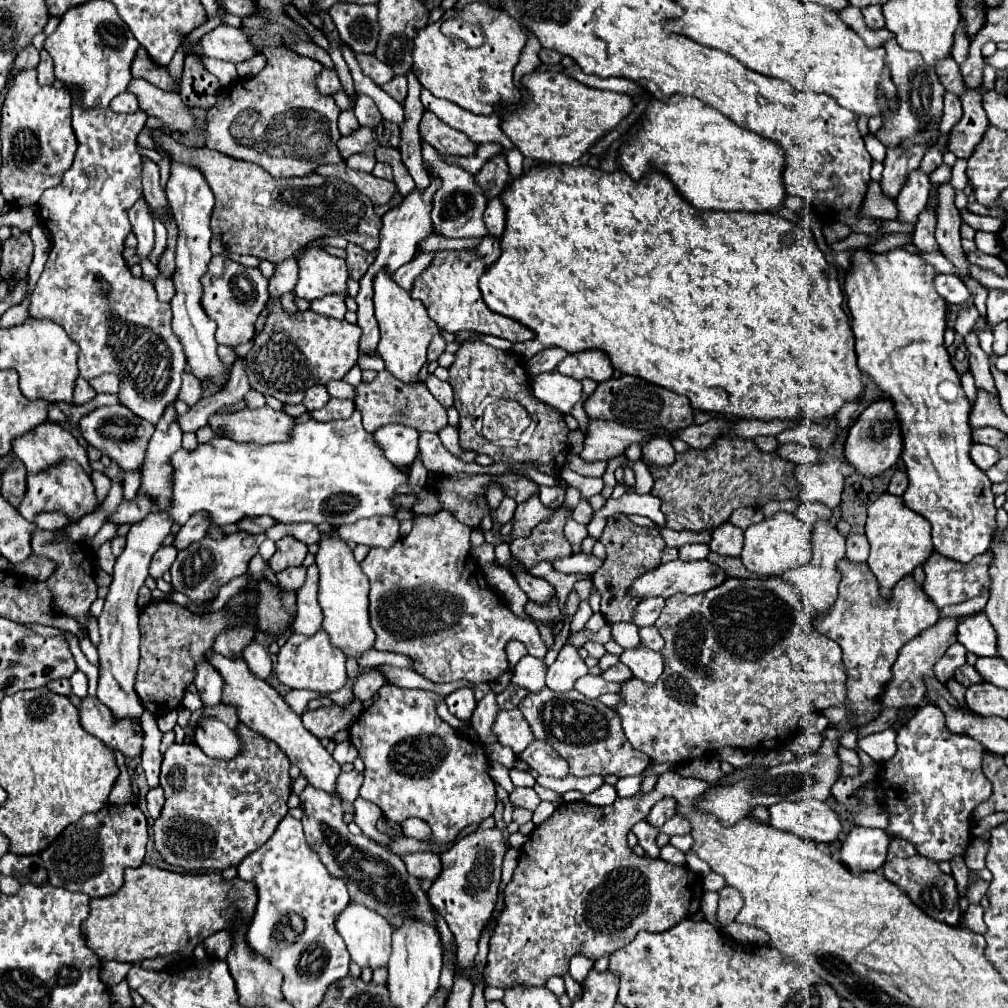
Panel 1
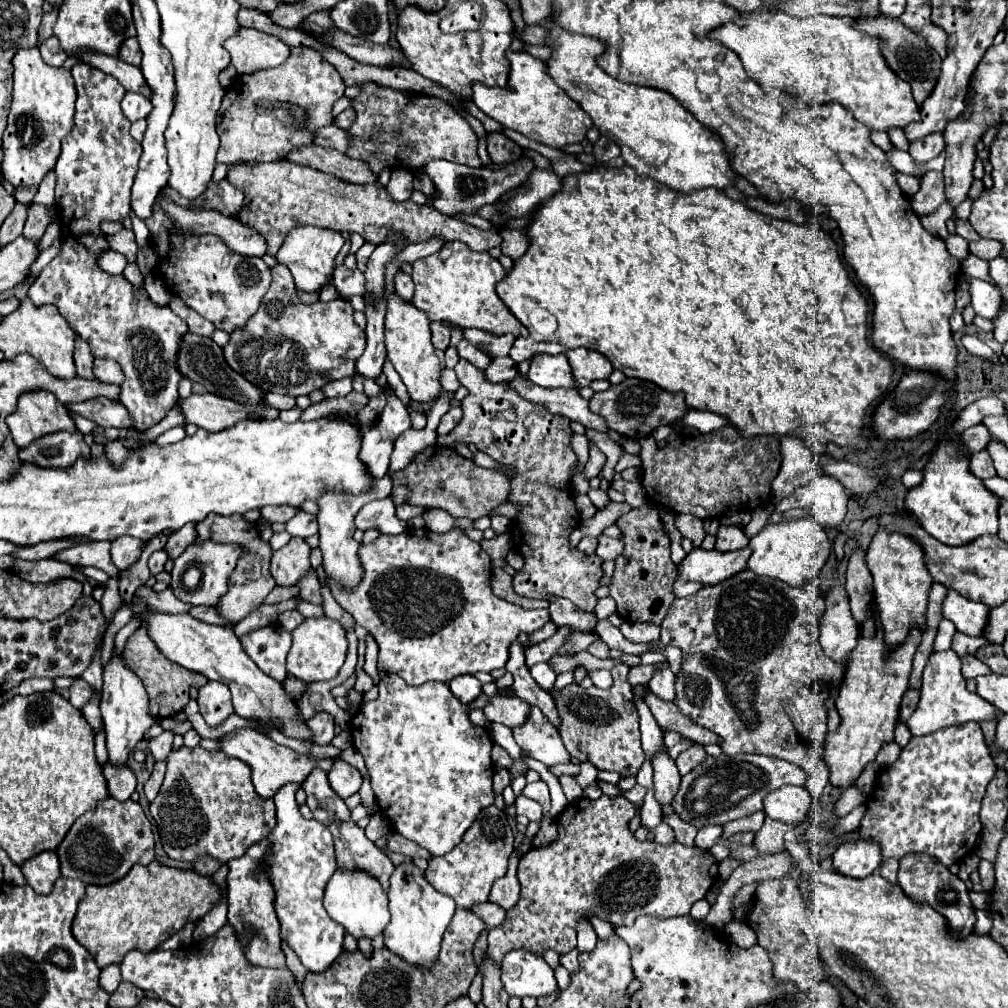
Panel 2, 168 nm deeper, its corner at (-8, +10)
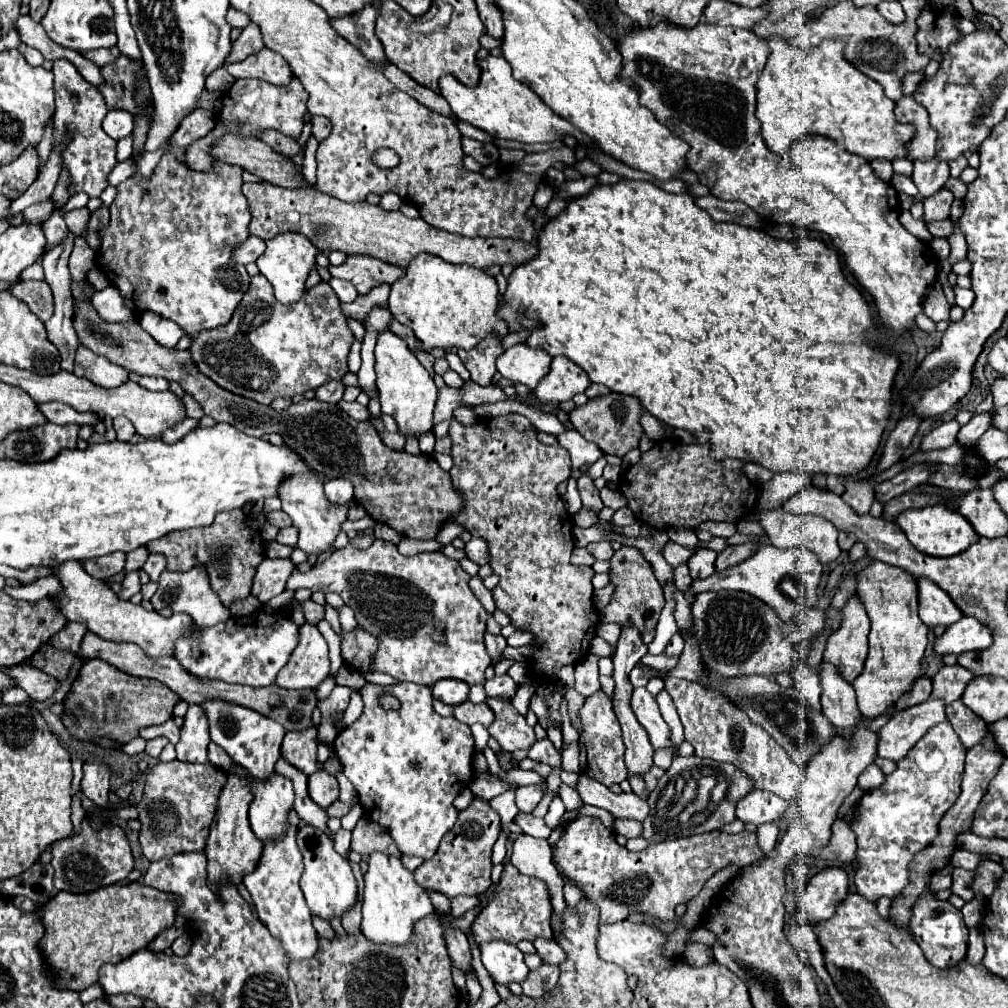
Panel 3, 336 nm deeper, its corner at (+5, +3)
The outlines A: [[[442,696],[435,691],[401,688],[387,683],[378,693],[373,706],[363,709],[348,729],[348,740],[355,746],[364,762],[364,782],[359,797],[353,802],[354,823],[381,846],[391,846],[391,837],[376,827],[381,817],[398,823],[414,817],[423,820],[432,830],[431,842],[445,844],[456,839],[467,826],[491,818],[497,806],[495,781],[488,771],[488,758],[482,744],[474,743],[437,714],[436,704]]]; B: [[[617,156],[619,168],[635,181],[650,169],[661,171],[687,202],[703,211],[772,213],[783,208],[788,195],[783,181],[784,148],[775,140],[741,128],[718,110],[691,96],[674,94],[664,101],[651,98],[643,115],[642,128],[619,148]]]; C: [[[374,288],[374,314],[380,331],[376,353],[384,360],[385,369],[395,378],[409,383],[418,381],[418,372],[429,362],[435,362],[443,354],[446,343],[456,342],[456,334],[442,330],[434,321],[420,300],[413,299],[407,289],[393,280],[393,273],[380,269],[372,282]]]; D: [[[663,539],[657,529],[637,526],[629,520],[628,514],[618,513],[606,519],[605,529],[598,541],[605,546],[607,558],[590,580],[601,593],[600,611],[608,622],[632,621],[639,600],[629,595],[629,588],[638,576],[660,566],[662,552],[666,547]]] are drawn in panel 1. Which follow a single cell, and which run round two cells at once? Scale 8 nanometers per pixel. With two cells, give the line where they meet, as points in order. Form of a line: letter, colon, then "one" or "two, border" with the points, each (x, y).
A: two, border (359, 797), (361, 796), (372, 801), (383, 816)
B: one
C: two, border (446, 342), (438, 334), (428, 344), (425, 357), (426, 362)
D: one

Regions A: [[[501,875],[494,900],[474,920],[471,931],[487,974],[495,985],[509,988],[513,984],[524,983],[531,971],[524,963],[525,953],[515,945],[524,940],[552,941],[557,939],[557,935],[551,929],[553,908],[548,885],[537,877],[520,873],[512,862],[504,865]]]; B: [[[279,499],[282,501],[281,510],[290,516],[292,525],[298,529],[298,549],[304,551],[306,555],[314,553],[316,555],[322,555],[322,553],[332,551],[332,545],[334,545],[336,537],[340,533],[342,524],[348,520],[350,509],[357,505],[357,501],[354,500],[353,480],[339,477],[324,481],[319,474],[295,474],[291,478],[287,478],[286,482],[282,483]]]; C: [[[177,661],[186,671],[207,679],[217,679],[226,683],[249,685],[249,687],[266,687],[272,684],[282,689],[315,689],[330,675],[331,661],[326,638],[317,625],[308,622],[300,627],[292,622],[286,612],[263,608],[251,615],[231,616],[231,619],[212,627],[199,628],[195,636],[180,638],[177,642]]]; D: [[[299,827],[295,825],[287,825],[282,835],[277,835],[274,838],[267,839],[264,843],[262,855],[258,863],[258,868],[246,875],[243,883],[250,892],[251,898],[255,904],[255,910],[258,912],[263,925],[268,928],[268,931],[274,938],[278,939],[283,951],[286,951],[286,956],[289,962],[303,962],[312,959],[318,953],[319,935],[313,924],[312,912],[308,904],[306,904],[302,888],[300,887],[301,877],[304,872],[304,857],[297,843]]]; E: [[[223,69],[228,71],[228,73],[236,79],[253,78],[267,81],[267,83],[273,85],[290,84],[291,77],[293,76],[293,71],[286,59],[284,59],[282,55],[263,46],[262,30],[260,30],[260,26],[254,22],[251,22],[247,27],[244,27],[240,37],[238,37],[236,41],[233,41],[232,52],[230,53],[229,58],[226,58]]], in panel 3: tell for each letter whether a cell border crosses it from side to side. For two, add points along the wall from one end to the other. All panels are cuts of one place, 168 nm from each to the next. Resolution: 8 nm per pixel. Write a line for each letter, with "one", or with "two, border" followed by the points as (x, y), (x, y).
A: two, border (514, 945), (510, 942), (494, 940), (483, 943), (478, 947)
B: two, border (324, 481), (322, 489), (328, 499), (337, 503), (353, 499)
C: two, border (299, 627), (297, 629), (297, 643), (284, 665), (275, 675), (275, 683)
D: one
E: two, border (263, 47), (256, 52), (248, 54), (242, 60), (226, 62)

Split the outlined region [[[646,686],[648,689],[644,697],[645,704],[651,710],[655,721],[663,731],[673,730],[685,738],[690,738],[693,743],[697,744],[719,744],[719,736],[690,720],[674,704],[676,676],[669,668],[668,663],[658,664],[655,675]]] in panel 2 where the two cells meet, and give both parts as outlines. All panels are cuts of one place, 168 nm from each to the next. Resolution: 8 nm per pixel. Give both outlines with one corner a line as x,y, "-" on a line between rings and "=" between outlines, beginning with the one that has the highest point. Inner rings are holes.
668,663
658,664
655,675
646,684
648,690
661,701
674,703
676,697
676,676
=
648,689
644,701
651,713
653,713
658,726
663,731
673,730
685,738
690,738
690,740
693,740
693,743
697,744
719,744
719,736
690,720
688,716
679,711
676,704
661,701

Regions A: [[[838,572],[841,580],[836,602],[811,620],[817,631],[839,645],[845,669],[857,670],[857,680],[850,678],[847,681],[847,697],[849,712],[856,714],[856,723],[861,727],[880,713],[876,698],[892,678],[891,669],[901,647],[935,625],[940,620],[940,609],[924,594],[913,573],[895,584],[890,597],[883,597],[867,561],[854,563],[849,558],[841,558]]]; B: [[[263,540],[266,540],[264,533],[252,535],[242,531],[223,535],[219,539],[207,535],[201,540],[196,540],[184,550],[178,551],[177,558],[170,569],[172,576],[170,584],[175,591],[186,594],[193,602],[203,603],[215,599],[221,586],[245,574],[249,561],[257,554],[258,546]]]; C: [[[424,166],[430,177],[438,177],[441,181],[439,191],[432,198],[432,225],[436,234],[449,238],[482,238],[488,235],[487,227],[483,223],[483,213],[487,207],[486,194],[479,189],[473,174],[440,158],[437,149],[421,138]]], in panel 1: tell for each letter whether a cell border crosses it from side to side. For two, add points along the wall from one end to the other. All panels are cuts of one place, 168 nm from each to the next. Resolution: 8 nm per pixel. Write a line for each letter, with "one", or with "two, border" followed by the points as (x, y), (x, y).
A: one
B: one
C: one

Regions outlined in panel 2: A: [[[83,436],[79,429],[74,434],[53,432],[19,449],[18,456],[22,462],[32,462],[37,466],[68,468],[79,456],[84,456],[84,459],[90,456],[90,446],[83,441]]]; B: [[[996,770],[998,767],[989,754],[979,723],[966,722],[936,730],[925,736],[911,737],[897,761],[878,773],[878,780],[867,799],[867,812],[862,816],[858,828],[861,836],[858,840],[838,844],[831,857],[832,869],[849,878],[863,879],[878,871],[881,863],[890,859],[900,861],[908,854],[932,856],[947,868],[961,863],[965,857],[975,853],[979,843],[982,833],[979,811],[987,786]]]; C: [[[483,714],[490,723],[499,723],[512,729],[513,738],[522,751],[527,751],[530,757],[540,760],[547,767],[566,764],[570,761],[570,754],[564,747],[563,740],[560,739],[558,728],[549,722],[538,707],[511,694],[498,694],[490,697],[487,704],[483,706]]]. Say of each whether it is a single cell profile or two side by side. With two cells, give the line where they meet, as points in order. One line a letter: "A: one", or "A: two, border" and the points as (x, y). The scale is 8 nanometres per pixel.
A: one
B: two, border (860, 838), (872, 839), (878, 845), (882, 862)
C: two, border (531, 705), (526, 721), (511, 728)

